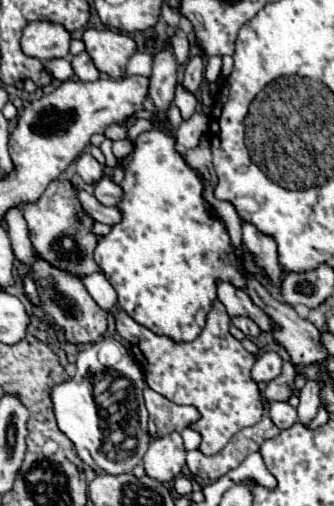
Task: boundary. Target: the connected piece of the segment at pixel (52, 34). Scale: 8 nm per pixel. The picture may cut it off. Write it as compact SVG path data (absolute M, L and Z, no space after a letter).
M34 21L24 27L20 45L28 57L36 57L40 61L66 57L70 47L70 33L62 25L54 25L50 21Z

